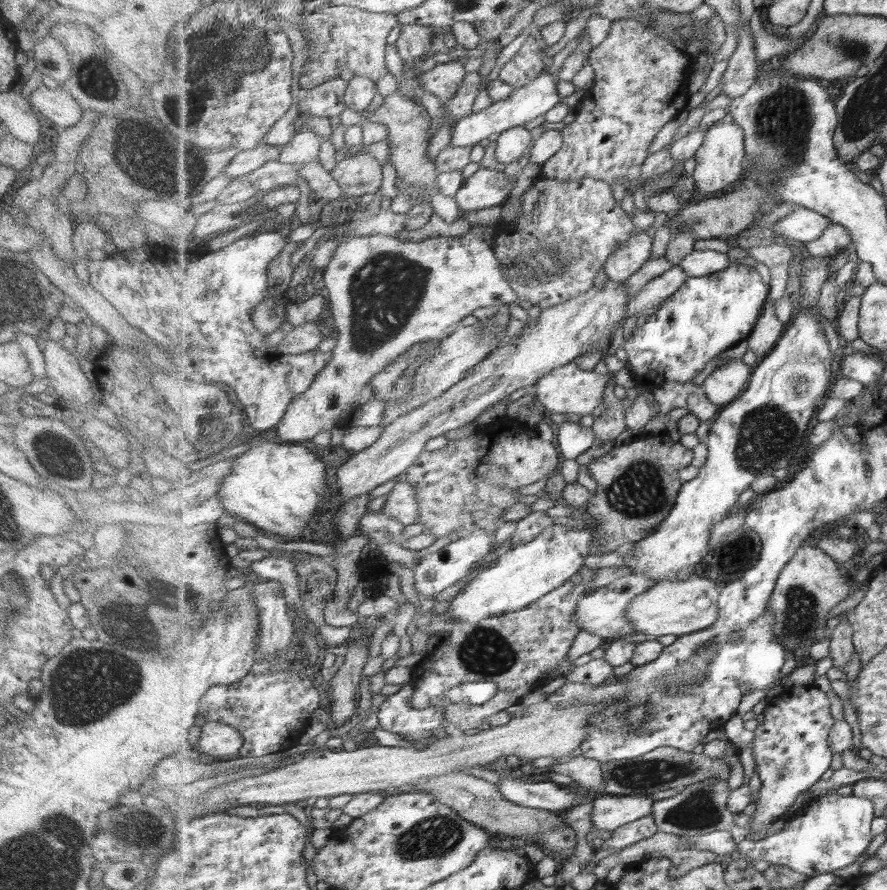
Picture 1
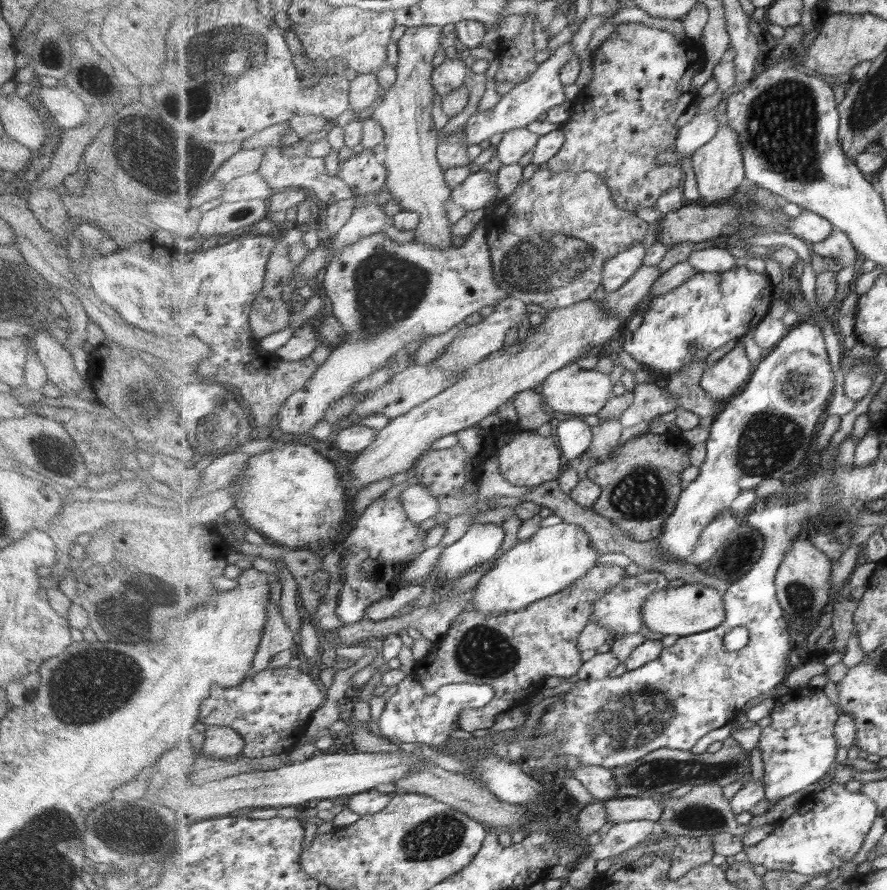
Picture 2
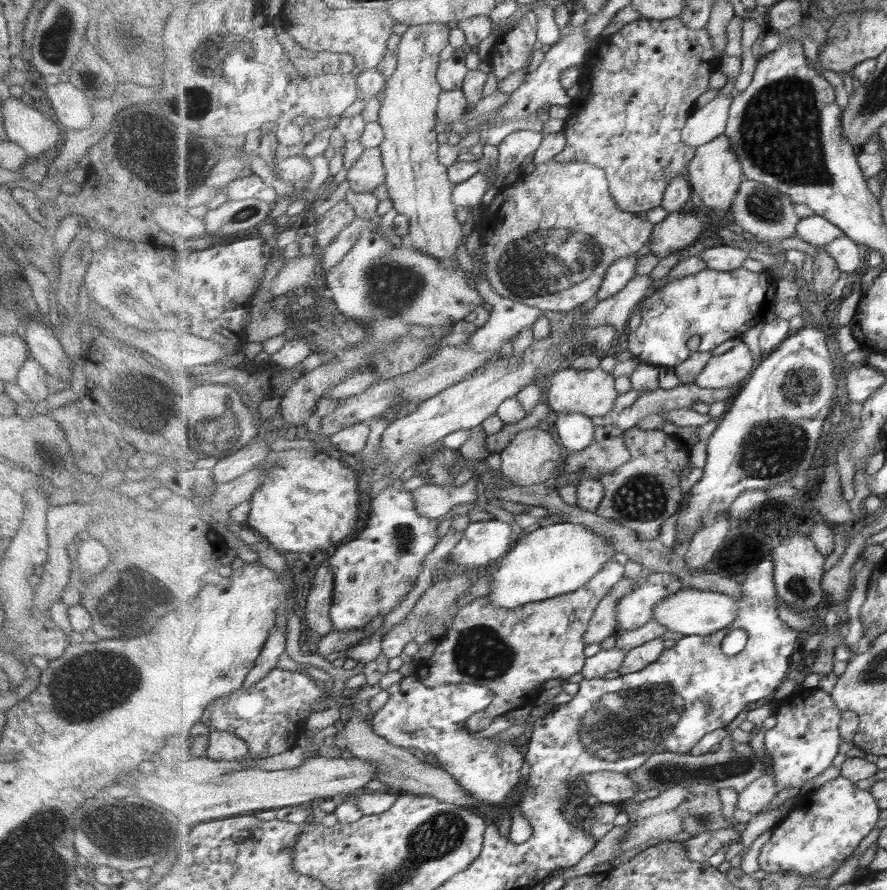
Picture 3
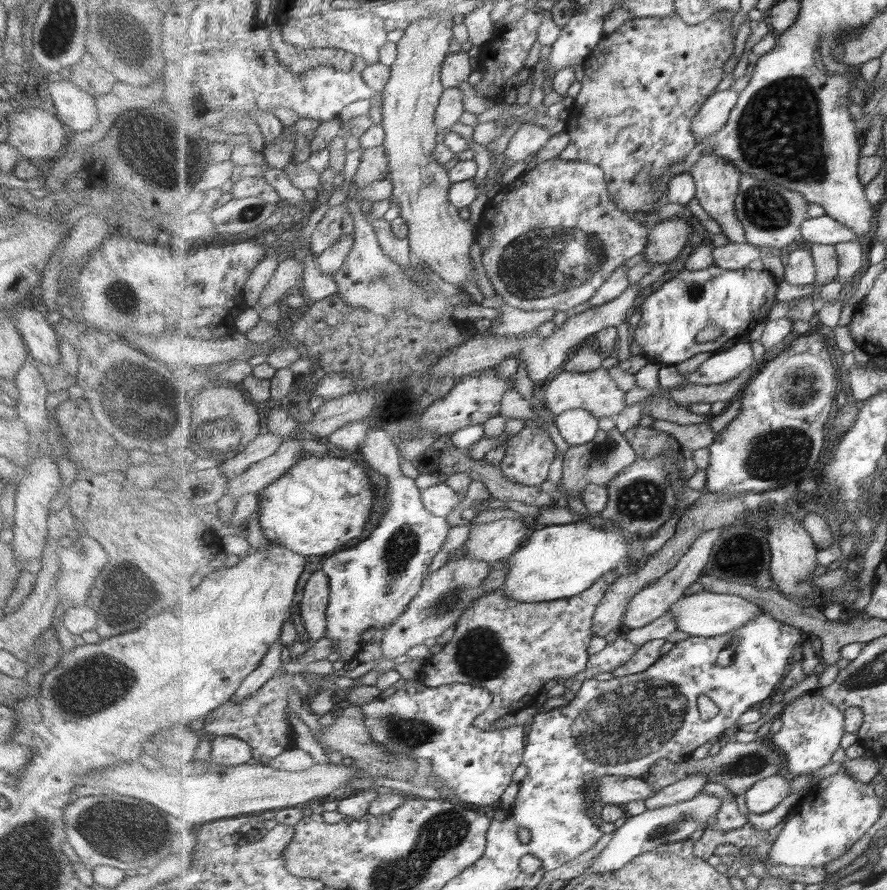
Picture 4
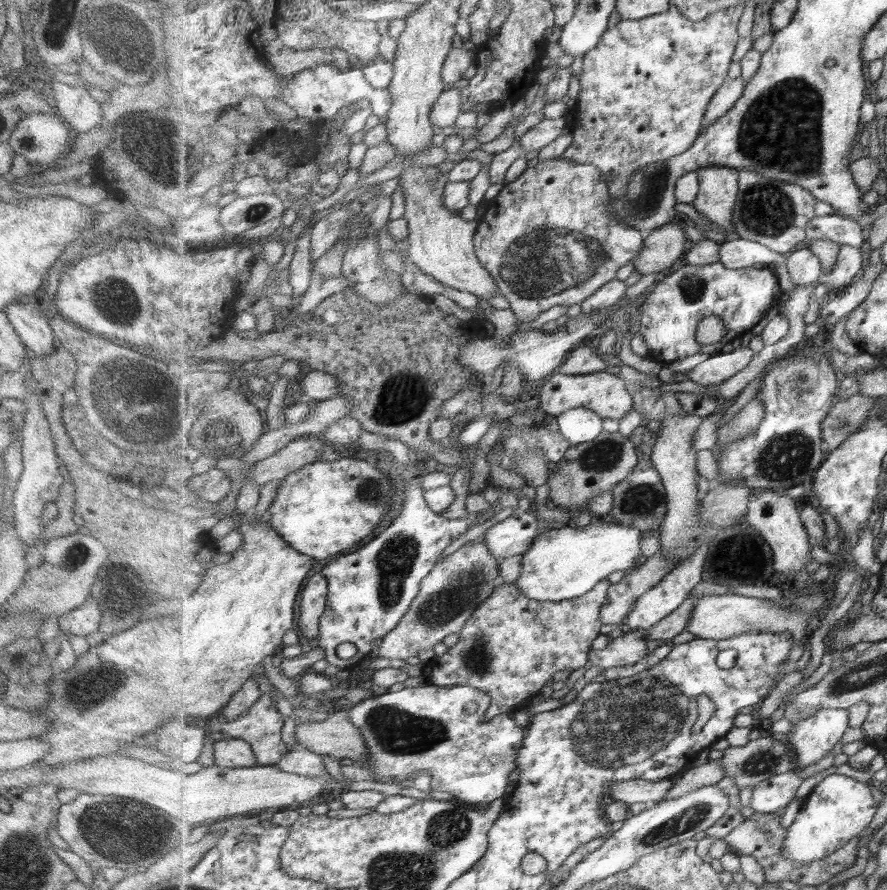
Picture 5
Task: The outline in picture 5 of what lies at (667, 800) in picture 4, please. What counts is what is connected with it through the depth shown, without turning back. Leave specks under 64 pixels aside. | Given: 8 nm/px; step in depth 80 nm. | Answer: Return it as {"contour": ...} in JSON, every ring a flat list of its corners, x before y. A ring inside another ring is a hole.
{"contour":[[720,759,710,760,703,765,689,768,687,772,675,779,671,790,664,796,664,800,681,798,706,786,713,786,723,777,725,777,724,766]]}

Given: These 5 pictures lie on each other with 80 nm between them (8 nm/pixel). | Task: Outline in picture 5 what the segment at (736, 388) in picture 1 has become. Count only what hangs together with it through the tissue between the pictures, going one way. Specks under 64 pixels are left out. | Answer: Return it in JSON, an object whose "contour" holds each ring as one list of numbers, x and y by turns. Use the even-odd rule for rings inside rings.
{"contour":[[748,345,739,346,728,353,715,352,692,368,687,378,706,388,720,385,745,370,752,363,754,355]]}

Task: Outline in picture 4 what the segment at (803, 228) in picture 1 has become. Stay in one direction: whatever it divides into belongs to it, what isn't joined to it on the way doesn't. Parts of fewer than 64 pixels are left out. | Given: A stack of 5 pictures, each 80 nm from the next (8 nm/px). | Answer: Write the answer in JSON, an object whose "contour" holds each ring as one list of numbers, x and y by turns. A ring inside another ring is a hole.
{"contour":[[827,215,810,218,802,224,805,244,837,245,841,242,857,242,858,234]]}

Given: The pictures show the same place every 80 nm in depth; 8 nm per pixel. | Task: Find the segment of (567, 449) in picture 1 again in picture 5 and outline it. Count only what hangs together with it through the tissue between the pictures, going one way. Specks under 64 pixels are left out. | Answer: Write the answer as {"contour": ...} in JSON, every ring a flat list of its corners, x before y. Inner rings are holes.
{"contour":[[583,407,556,417,560,432,572,446,595,440,603,432,603,419,595,411]]}

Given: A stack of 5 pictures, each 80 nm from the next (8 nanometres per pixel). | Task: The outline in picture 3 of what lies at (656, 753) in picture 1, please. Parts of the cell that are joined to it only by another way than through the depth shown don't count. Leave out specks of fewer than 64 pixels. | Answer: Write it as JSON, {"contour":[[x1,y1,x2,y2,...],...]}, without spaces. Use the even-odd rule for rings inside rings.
{"contour":[[727,735,720,742,720,748,714,752,707,751,697,756,683,752,660,752,651,755,639,768,629,771,628,775,638,786,637,798,633,798,633,800,657,798,662,792,680,784,685,786,688,782,711,784,719,790,732,788,740,794,757,778,769,774,770,762,768,754,757,757,748,743,735,742,731,736]]}

